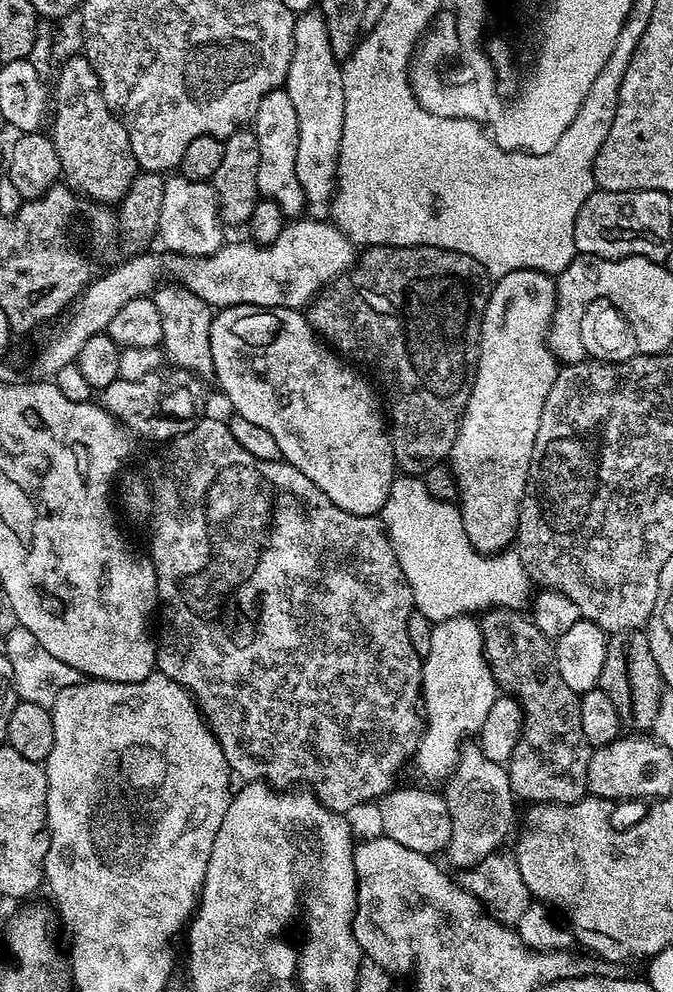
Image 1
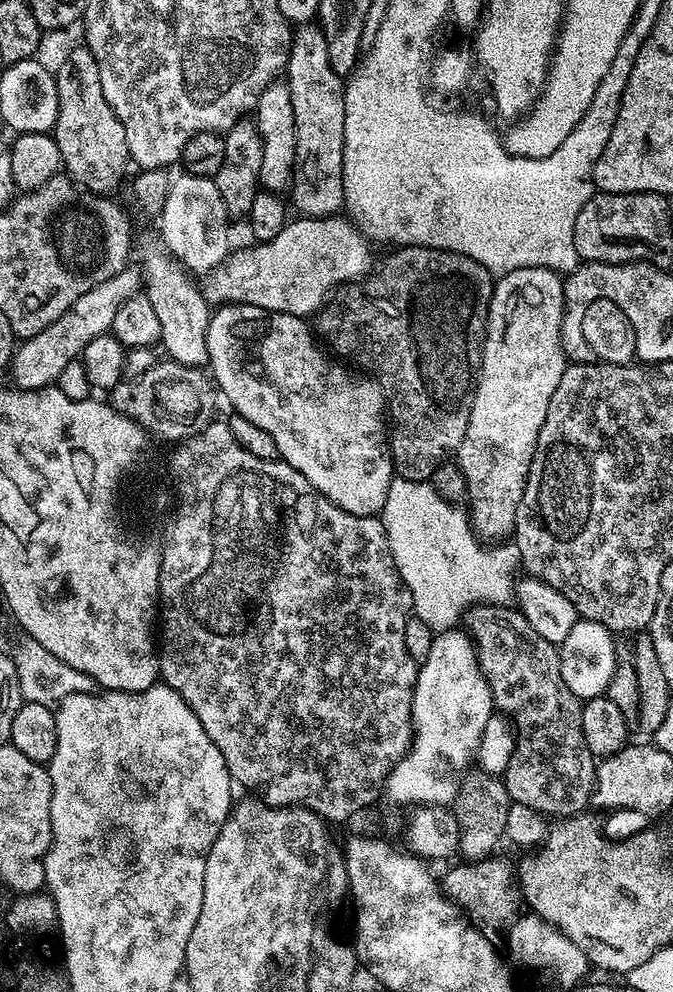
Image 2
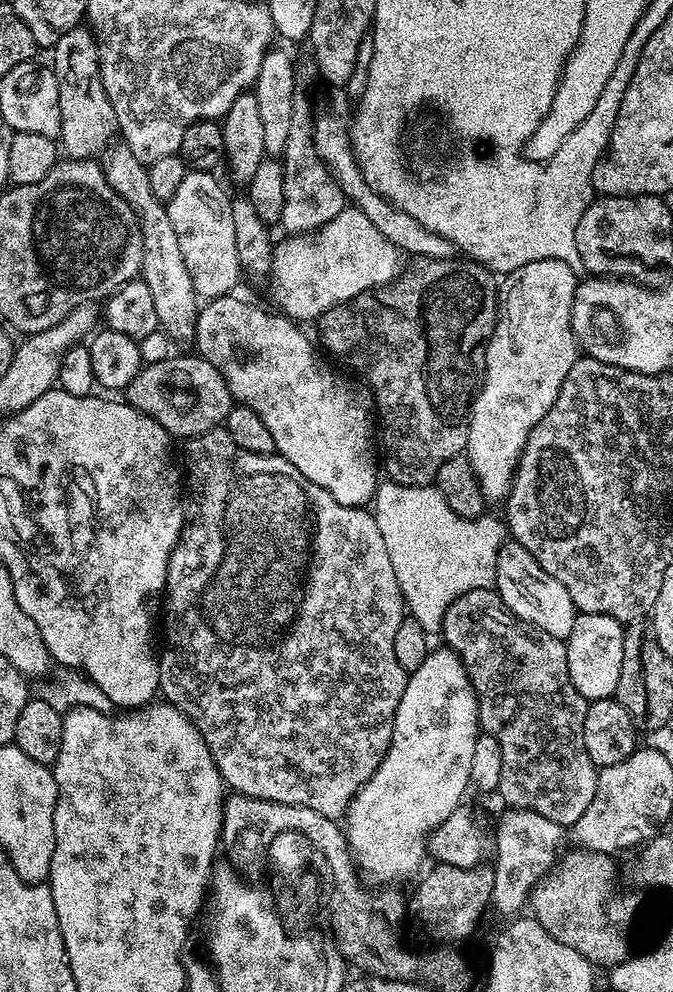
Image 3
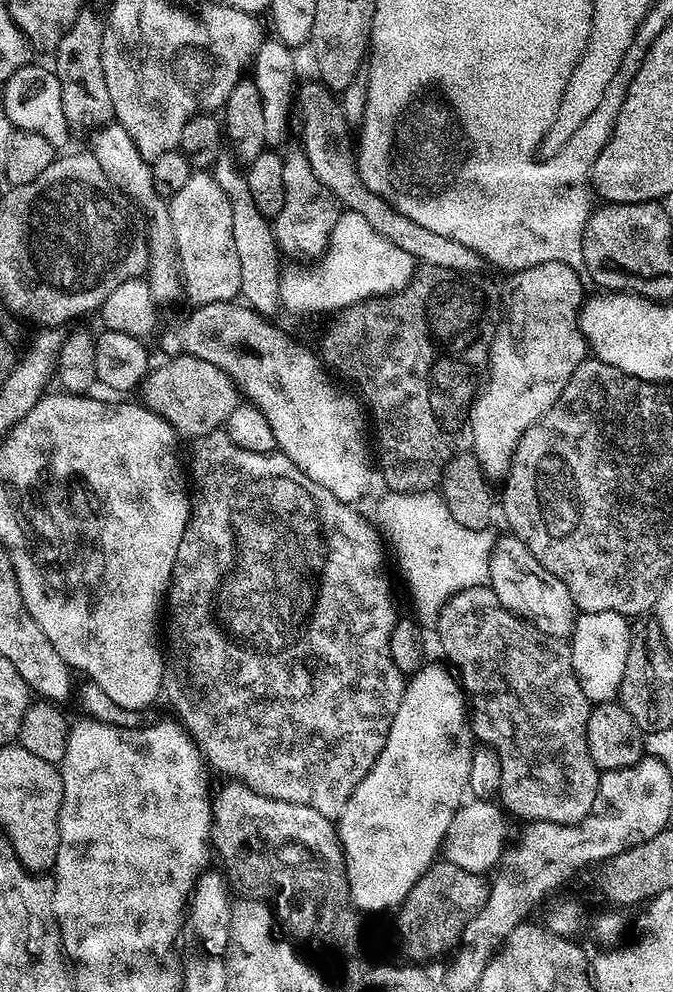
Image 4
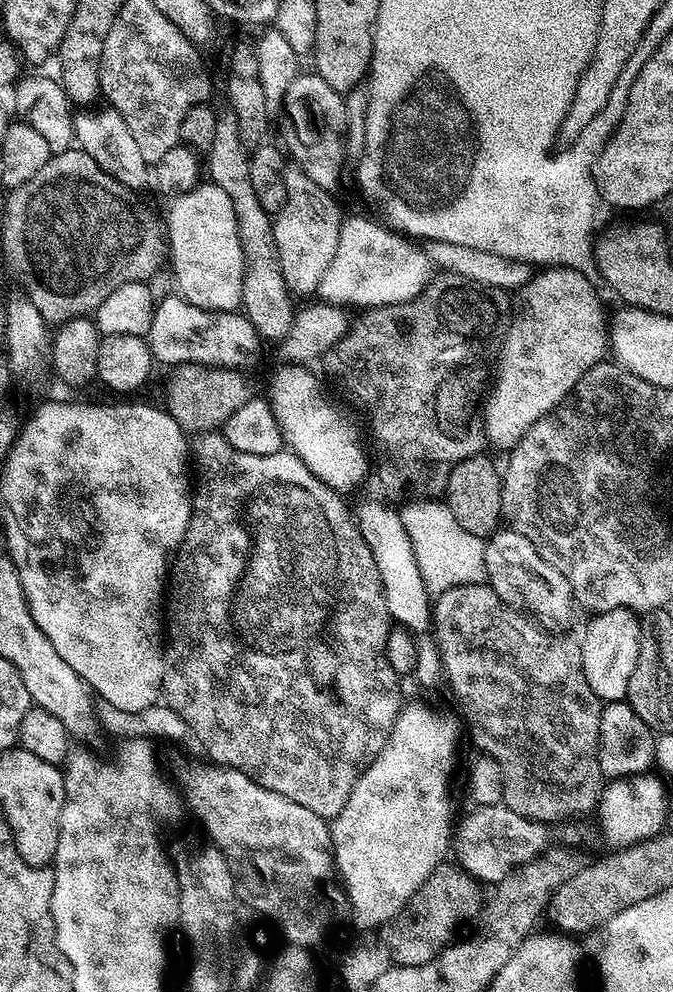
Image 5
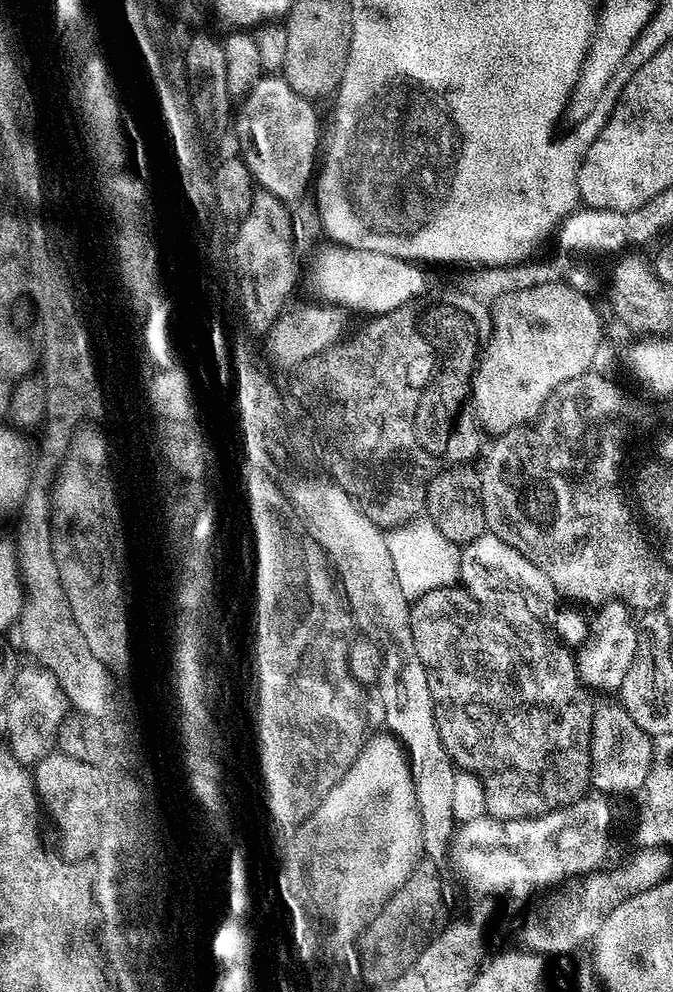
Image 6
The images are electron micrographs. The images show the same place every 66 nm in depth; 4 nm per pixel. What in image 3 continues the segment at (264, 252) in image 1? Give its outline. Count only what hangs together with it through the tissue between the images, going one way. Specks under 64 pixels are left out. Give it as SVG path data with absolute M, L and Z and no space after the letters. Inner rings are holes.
M353 206L344 207L311 237L294 234L284 239L273 247L268 282L281 313L297 322L315 321L335 305L392 283L402 270L400 250Z

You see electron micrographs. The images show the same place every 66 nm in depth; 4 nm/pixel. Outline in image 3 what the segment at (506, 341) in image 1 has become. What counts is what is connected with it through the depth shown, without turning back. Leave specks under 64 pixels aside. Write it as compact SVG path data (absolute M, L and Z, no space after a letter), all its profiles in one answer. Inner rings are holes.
M558 260L526 262L526 266L518 266L518 270L507 273L498 288L496 325L486 350L484 379L472 401L466 449L470 466L474 466L474 474L488 502L507 501L528 436L532 428L542 422L550 406L554 406L558 390L562 390L562 382L566 382L567 368L574 366L578 358L578 341L570 326L569 313L560 312L556 305L560 300L560 272L562 265Z

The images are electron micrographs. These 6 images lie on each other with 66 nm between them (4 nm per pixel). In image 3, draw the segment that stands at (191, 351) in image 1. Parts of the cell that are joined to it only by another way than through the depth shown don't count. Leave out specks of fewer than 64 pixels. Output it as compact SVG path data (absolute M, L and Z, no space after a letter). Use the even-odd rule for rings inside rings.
M116 143L107 149L102 167L106 182L110 182L114 191L136 211L142 230L140 276L146 286L150 286L150 295L154 298L154 310L158 310L158 322L162 332L172 340L191 341L196 335L198 297L193 283L190 282L186 262L182 258L182 246L178 246L178 234L174 234L174 226L170 223L167 203L158 199L154 190L150 190L147 167L138 162L138 158L134 158L127 144Z

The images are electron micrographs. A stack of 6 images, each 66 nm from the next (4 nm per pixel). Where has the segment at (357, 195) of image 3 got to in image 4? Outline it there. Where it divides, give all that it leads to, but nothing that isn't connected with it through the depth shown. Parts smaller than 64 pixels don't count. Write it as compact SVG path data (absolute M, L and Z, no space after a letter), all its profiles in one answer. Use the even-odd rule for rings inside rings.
M318 80L304 81L297 87L295 103L302 124L302 150L311 164L311 170L320 182L336 197L337 203L345 210L360 214L370 223L370 226L408 252L415 261L422 261L439 271L459 272L461 275L479 275L487 269L488 263L484 256L468 246L445 238L440 234L418 226L401 212L397 212L388 200L374 194L360 177L359 167L354 153L354 146L350 144L350 129L344 118L341 101L335 93L329 91Z

